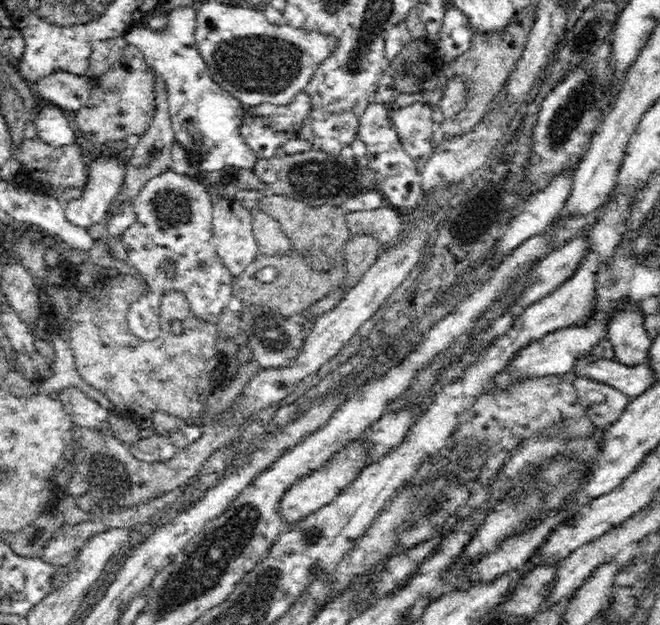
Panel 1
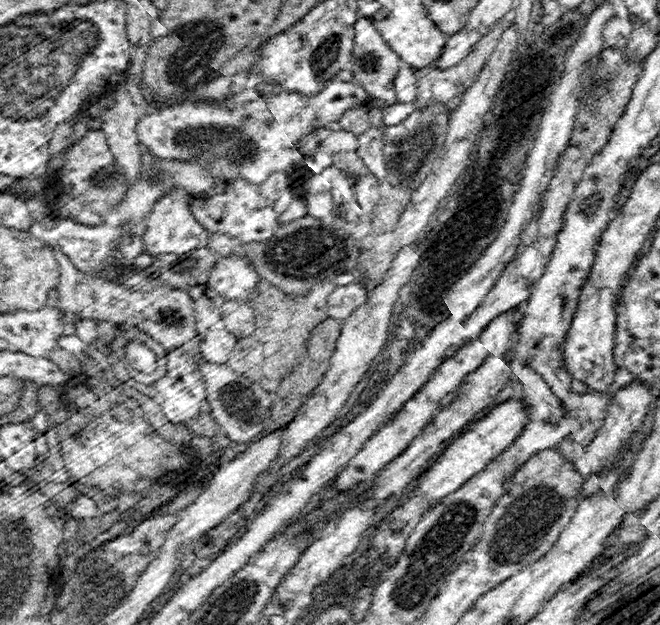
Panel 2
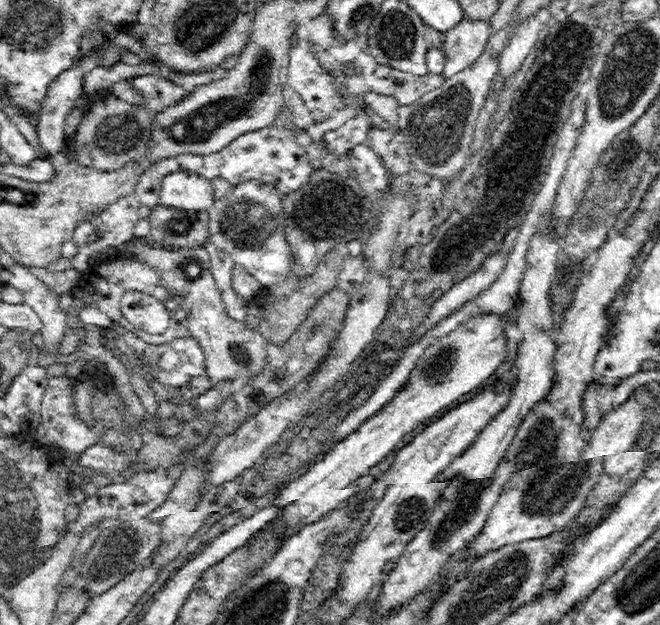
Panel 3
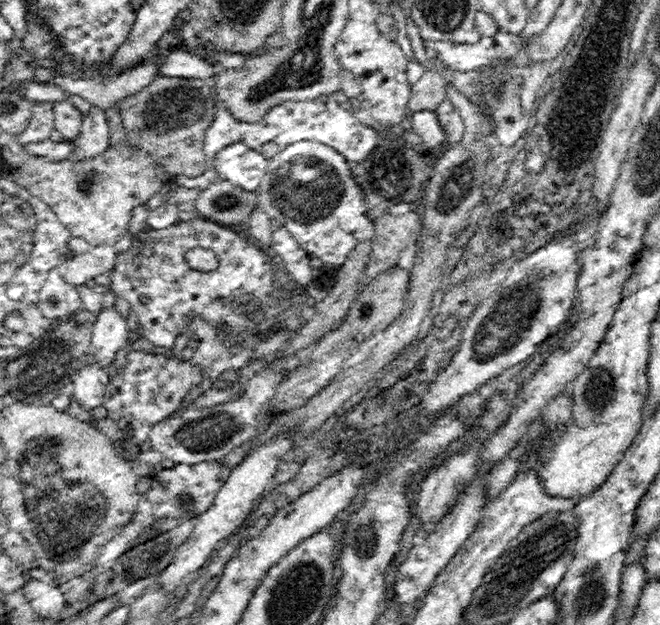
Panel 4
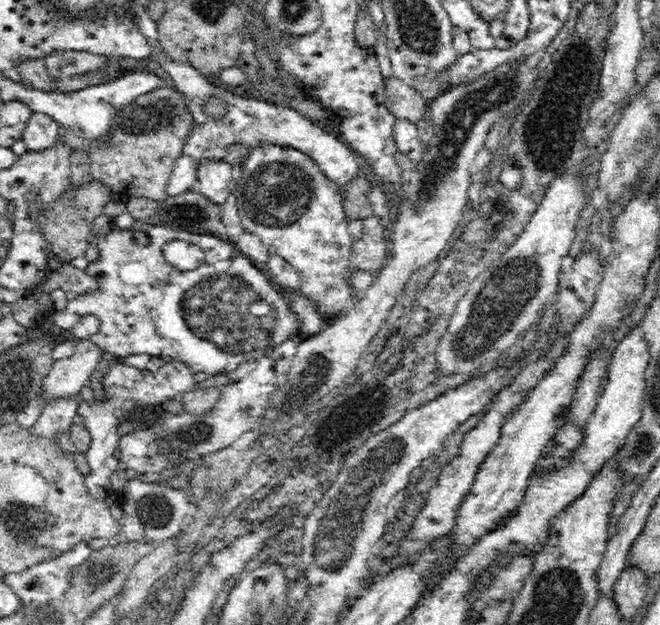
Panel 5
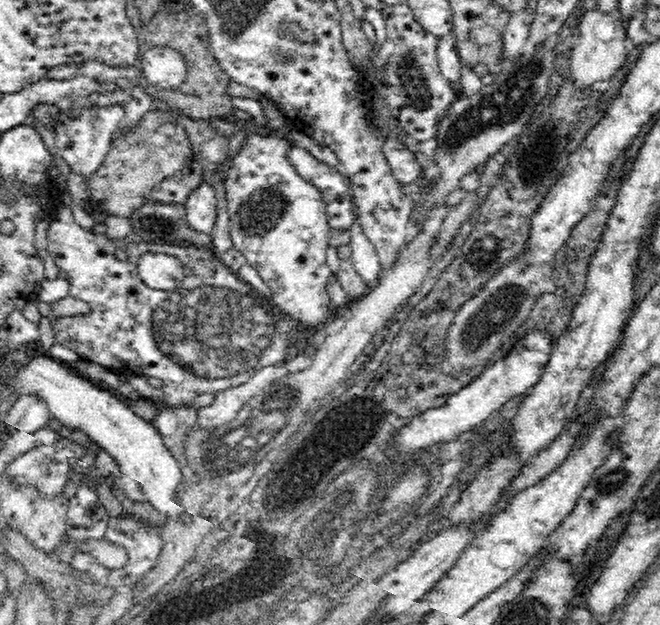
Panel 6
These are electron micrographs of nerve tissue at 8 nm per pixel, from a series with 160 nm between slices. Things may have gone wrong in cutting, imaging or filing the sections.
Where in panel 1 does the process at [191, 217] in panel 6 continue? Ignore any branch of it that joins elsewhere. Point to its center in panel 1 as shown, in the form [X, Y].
[208, 122]

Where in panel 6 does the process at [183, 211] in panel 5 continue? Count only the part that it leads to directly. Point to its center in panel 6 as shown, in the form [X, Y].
[165, 224]

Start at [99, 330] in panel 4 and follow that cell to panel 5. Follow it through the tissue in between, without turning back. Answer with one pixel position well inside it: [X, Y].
[68, 377]

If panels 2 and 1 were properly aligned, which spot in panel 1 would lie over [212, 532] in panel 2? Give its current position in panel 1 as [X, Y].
[227, 450]

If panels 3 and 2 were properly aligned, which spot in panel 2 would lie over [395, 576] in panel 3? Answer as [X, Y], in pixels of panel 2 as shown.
[374, 622]

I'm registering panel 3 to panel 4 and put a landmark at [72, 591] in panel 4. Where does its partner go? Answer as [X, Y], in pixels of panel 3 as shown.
[26, 609]

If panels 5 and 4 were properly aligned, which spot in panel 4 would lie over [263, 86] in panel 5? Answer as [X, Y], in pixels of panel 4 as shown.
[294, 77]

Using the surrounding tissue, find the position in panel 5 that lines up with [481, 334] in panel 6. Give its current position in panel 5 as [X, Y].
[504, 308]

